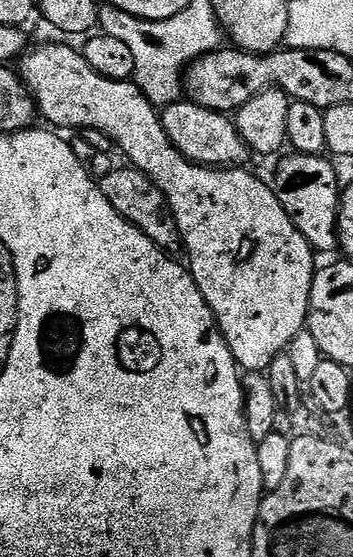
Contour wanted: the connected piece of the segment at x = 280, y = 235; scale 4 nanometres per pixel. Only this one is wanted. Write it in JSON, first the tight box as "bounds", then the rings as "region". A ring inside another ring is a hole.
{"bounds":[20,42,316,372],"region":[[[50,42],[47,46],[38,46],[27,49],[21,55],[22,70],[20,69],[20,77],[25,82],[30,95],[34,97],[34,104],[39,115],[42,114],[47,118],[49,125],[54,128],[62,128],[58,126],[78,126],[77,128],[89,128],[91,130],[99,130],[104,132],[104,136],[108,136],[114,141],[115,147],[120,151],[127,163],[134,166],[140,172],[144,172],[144,176],[148,176],[152,180],[152,184],[156,184],[156,188],[160,188],[160,192],[164,192],[164,196],[168,200],[168,204],[172,208],[172,216],[176,216],[176,224],[180,228],[180,236],[182,237],[181,245],[186,246],[186,254],[190,257],[188,261],[188,269],[192,277],[196,280],[196,288],[200,288],[200,292],[204,296],[204,300],[208,304],[208,308],[212,308],[214,318],[218,322],[220,332],[224,336],[224,340],[228,344],[228,348],[232,352],[234,361],[239,367],[246,372],[266,372],[272,360],[282,351],[289,351],[290,342],[299,332],[307,325],[310,317],[310,297],[312,296],[312,280],[316,273],[316,265],[314,266],[314,258],[316,251],[310,247],[308,240],[304,240],[304,236],[300,236],[300,232],[296,228],[296,224],[292,224],[292,220],[288,216],[288,212],[284,212],[284,208],[280,208],[280,200],[276,200],[273,189],[269,185],[266,186],[254,174],[249,174],[246,168],[215,168],[212,166],[202,166],[198,162],[190,162],[185,158],[179,150],[174,147],[172,140],[168,136],[168,132],[164,132],[162,127],[162,119],[159,111],[146,99],[146,94],[141,86],[135,86],[133,81],[121,82],[120,80],[108,80],[104,76],[100,76],[100,72],[96,72],[96,68],[92,68],[88,64],[88,60],[77,49],[73,50],[70,46],[57,46],[56,43]]]}

